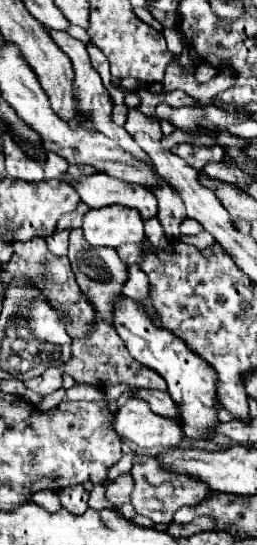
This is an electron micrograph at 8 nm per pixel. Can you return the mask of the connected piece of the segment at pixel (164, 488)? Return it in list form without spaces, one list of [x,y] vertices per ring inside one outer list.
[[[136,454],[134,466],[132,466],[132,478],[134,478],[134,490],[132,490],[132,504],[138,514],[148,516],[152,522],[172,522],[172,514],[186,506],[186,504],[198,504],[208,494],[210,488],[202,484],[202,480],[194,480],[194,476],[182,476],[176,472],[166,472],[162,464],[158,462],[158,456],[152,454]]]

